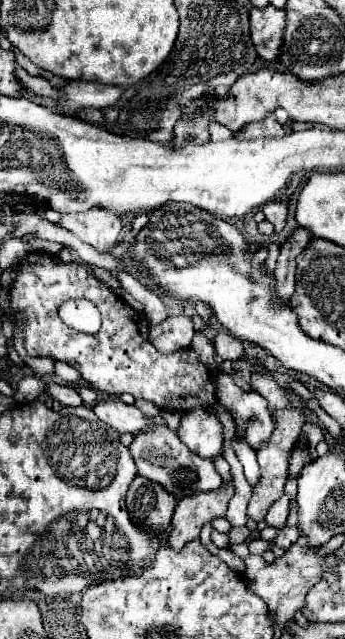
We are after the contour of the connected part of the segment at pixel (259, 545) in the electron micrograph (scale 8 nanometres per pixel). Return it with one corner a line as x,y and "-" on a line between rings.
254,539
248,542
249,552
254,555
262,555
265,551
271,550
277,558
285,554
285,550
281,549
274,542
265,541
262,539

